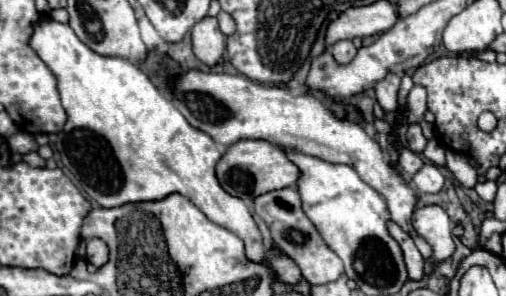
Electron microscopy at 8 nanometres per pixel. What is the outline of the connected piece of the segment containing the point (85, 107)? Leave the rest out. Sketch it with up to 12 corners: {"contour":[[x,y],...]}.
{"contour":[[46,16],[62,164],[98,206],[182,194],[264,258],[216,142],[126,58]]}

